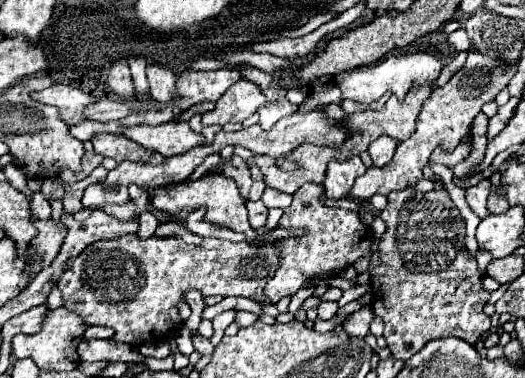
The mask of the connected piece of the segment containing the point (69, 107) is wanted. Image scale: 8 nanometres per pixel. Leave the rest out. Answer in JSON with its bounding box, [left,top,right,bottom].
[30,84,94,124]

